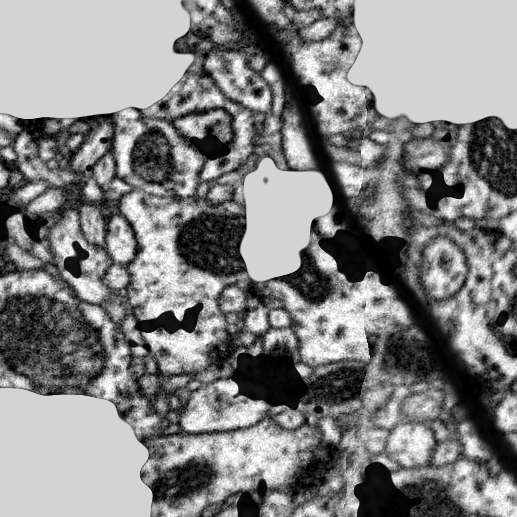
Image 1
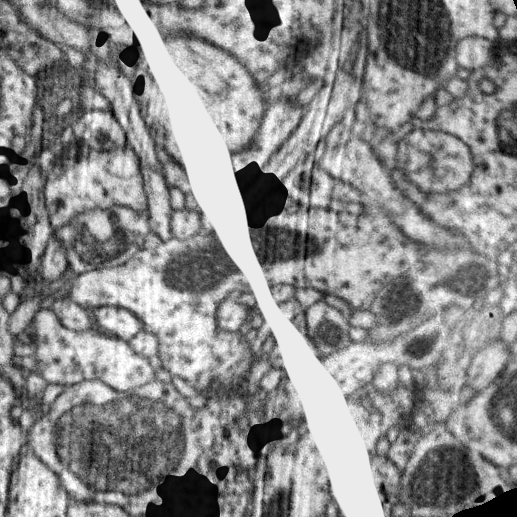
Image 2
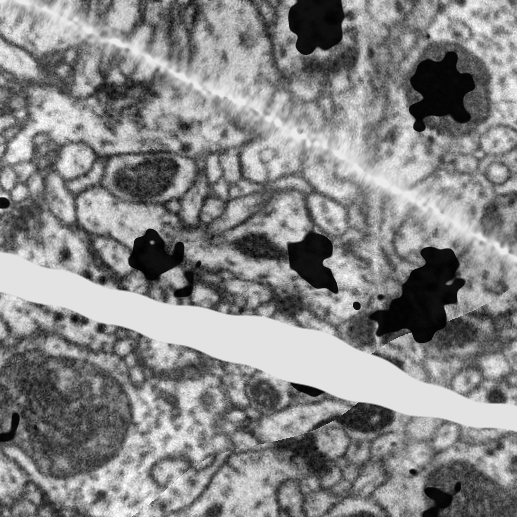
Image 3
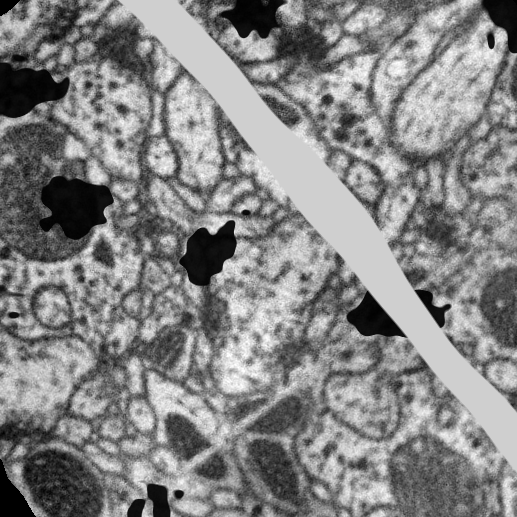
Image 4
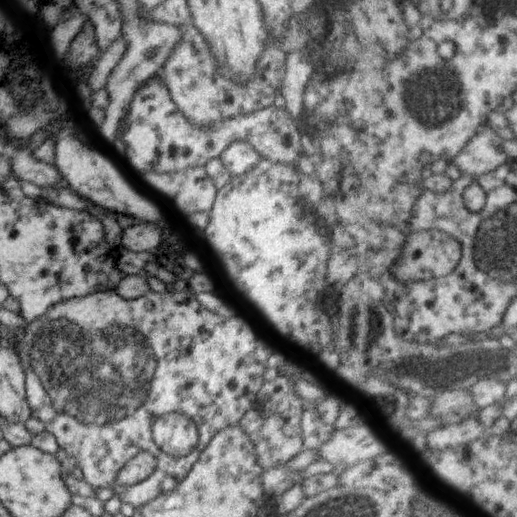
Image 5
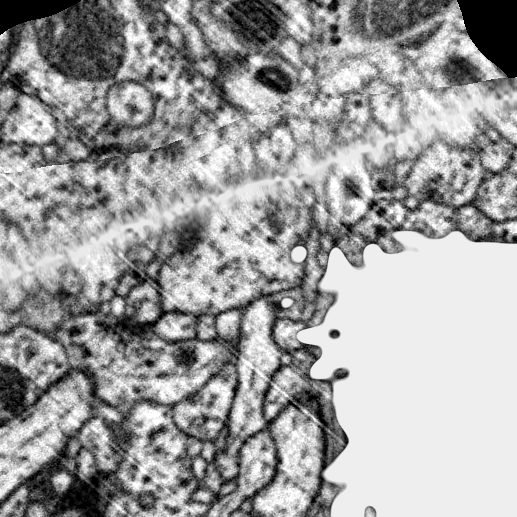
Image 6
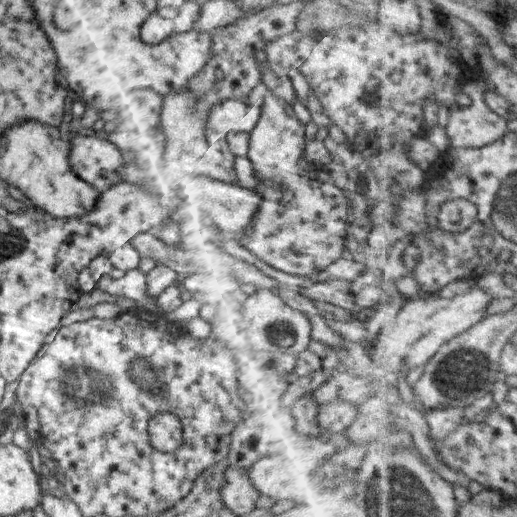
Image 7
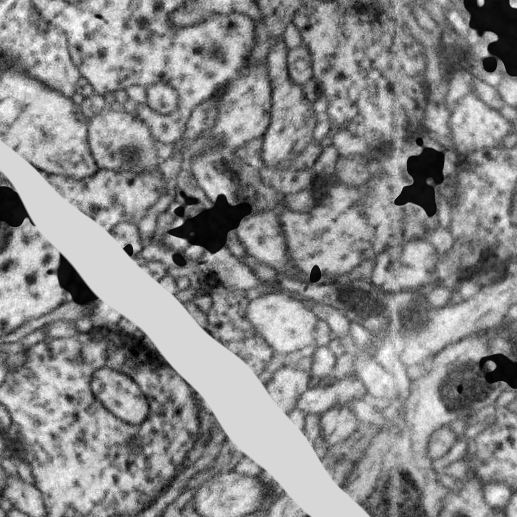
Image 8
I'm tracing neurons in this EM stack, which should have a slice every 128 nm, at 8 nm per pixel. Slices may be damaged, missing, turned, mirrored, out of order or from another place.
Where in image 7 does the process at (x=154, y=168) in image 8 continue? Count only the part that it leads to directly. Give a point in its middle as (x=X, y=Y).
(x=95, y=161)

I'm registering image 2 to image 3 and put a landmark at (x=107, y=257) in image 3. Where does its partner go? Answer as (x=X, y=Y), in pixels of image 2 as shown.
(x=114, y=324)

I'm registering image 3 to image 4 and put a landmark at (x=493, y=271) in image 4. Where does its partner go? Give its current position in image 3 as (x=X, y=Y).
(x=392, y=83)

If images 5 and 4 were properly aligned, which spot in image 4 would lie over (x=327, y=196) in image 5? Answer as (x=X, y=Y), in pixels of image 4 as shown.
(x=356, y=293)

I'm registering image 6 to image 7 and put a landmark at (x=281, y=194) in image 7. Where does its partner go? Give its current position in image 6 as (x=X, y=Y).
(x=231, y=260)

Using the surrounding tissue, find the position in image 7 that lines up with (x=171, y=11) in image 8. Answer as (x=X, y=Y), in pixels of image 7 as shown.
(x=148, y=20)

